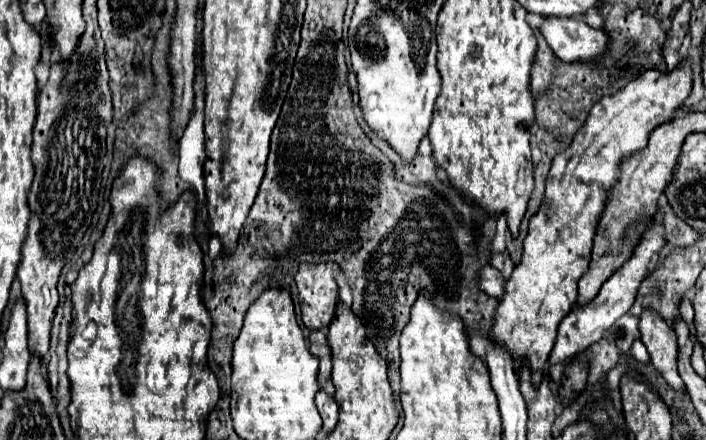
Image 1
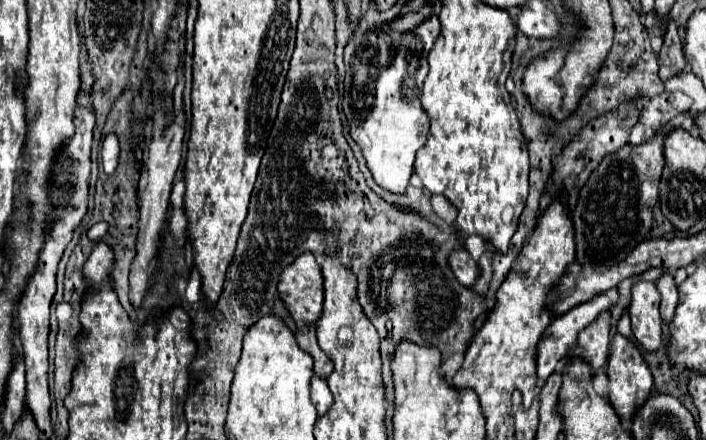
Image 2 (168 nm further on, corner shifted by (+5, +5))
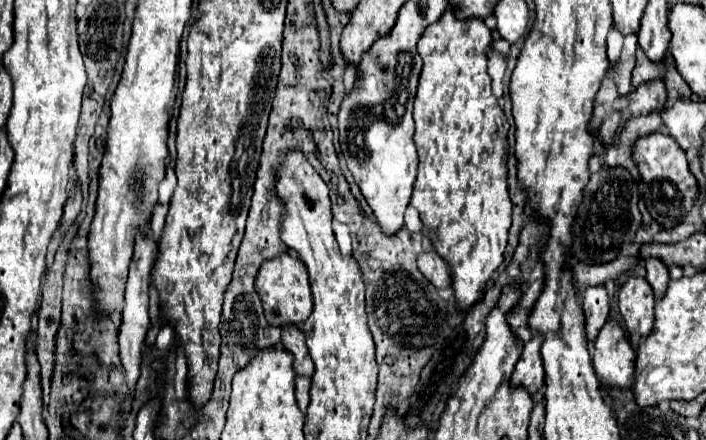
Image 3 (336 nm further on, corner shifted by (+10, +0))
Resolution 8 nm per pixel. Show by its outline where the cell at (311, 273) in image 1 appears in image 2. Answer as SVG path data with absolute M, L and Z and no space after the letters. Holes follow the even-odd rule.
M302 253L296 257L280 275L278 293L284 303L288 303L288 311L294 317L294 321L304 323L316 323L322 315L322 303L324 303L324 279L320 265L312 253Z

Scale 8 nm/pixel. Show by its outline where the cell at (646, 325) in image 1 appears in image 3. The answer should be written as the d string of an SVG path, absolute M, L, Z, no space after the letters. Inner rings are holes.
M629 276L617 294L619 312L625 320L627 332L647 336L655 324L655 294L649 282L641 276Z

